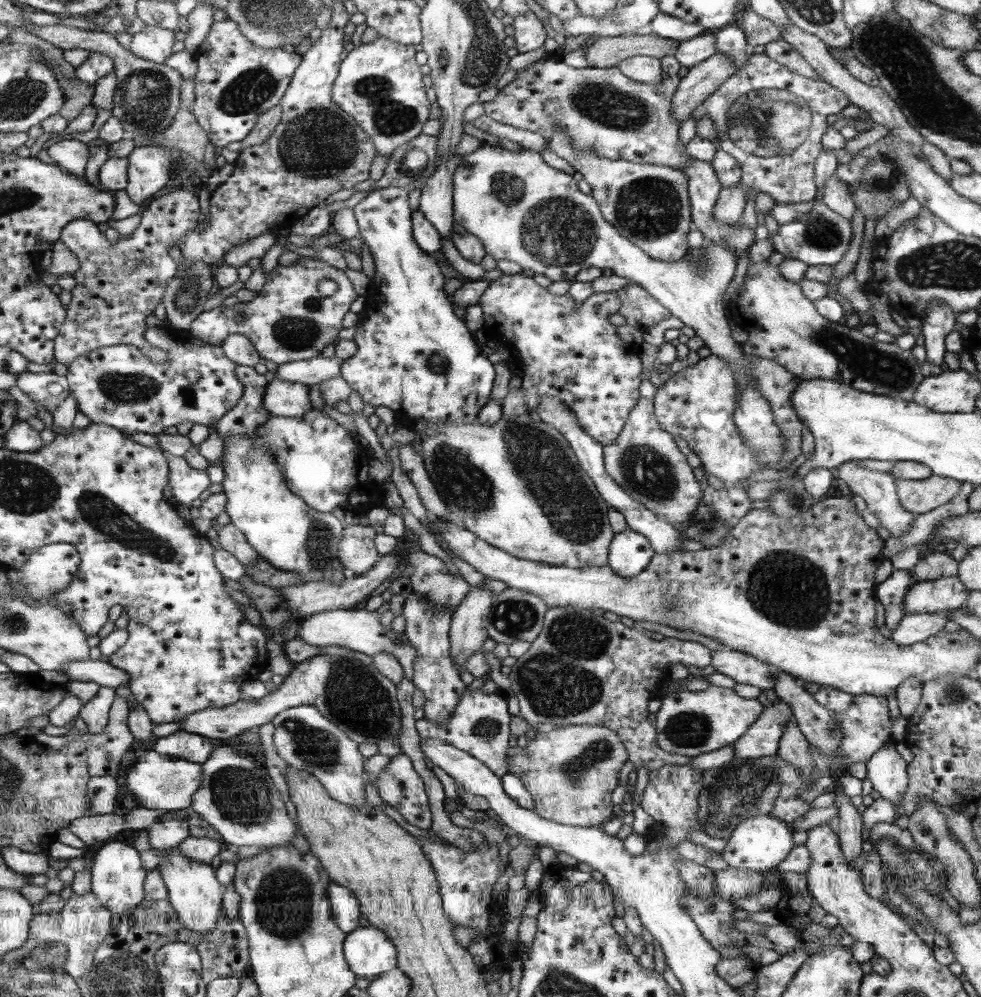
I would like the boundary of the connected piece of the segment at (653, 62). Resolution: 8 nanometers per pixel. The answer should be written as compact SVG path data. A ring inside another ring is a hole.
M635 56L622 59L617 64L618 69L627 75L627 78L635 79L644 84L662 84L665 73L660 65L660 59L651 56Z

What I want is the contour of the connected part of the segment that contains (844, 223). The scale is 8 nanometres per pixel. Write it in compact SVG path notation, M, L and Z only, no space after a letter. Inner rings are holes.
M820 196L812 201L814 201L814 207L810 209L810 213L802 215L794 222L780 225L778 230L769 236L773 244L773 252L780 252L786 259L800 260L808 266L832 266L840 262L844 252L848 250L848 244L852 238L852 226L848 219L832 211Z

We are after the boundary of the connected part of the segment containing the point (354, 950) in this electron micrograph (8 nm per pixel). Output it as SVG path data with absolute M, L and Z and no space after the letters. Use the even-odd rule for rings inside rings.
M366 924L347 933L343 945L350 969L372 981L398 965L398 948L386 931Z

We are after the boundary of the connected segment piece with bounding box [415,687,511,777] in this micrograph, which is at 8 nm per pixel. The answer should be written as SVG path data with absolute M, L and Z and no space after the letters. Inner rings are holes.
M466 687L464 690L466 693L460 698L455 712L445 724L436 724L423 717L415 722L415 727L421 738L441 738L448 744L459 747L460 750L480 759L480 762L483 762L494 774L504 776L509 773L511 766L511 759L508 758L510 714L508 714L508 706L506 706L506 697L498 696L498 692L488 696L488 694L484 694L482 688L472 691Z

